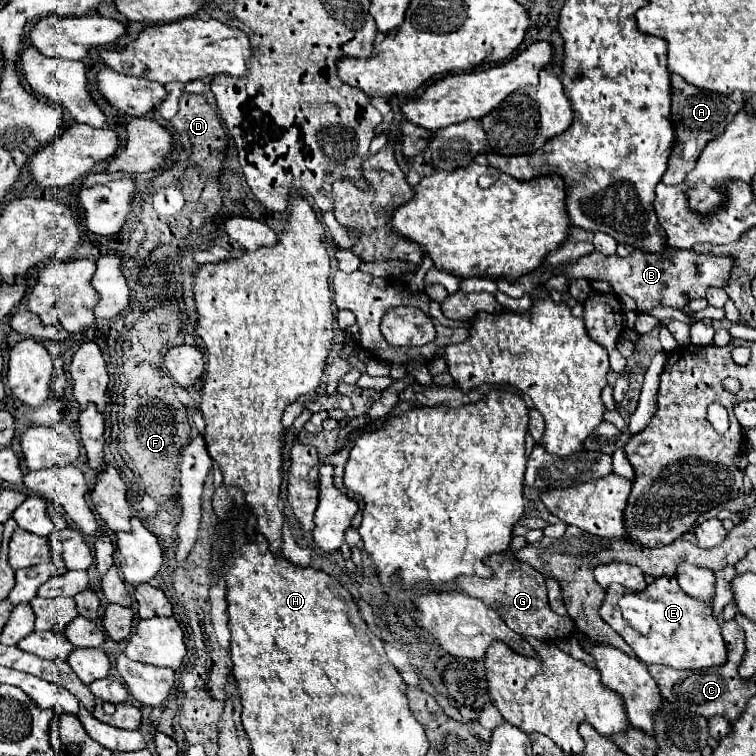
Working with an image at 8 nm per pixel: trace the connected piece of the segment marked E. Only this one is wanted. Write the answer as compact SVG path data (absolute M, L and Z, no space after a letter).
M659 577L639 593L611 585L601 607L601 617L625 639L645 665L661 663L673 669L705 669L719 667L727 661L725 641L713 609L689 597L673 577Z

